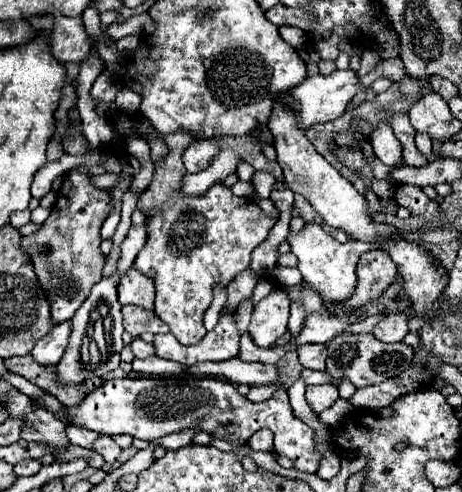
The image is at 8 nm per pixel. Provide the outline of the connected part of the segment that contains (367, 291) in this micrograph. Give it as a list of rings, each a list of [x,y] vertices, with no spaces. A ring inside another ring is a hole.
[[[369,251],[361,255],[357,263],[357,287],[351,299],[332,304],[327,307],[331,315],[341,315],[343,311],[359,309],[371,301],[375,301],[387,287],[399,279],[399,271],[395,271],[395,263],[387,255],[387,251]]]

